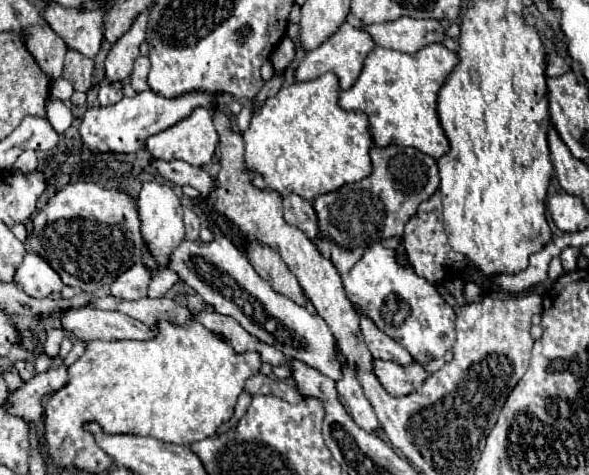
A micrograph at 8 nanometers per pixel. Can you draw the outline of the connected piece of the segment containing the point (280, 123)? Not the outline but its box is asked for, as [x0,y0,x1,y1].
[243,73,371,201]

